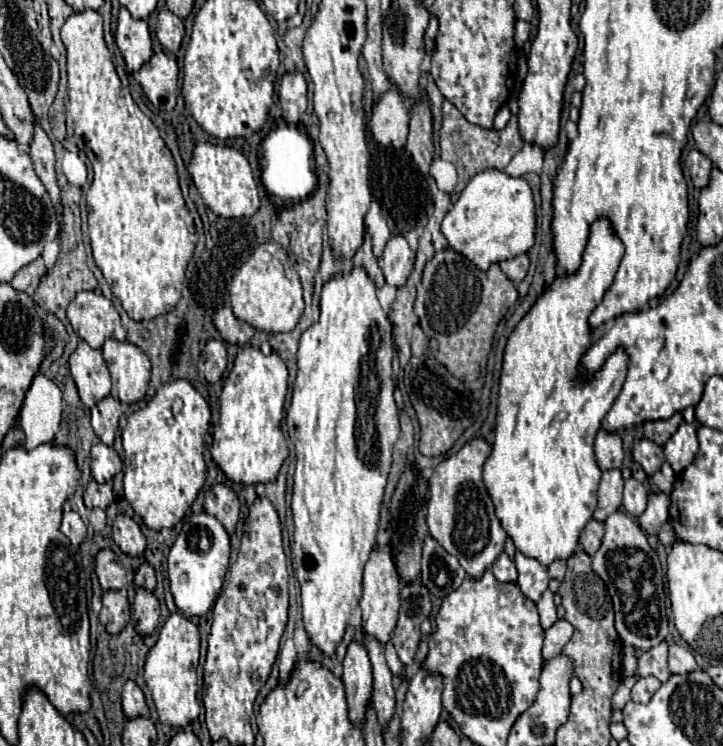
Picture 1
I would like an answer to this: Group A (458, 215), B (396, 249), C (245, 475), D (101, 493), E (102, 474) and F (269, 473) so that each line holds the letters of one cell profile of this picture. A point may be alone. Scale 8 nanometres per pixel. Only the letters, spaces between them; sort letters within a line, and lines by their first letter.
A
B
C F
D
E

